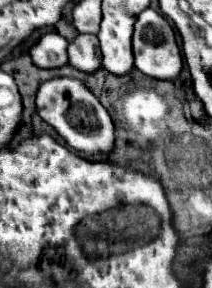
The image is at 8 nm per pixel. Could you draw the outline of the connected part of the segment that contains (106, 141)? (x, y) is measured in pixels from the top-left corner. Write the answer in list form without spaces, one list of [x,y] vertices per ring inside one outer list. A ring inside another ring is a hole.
[[[50,79],[42,83],[36,93],[36,111],[74,151],[88,157],[110,155],[114,151],[114,123],[102,103],[80,81]]]

